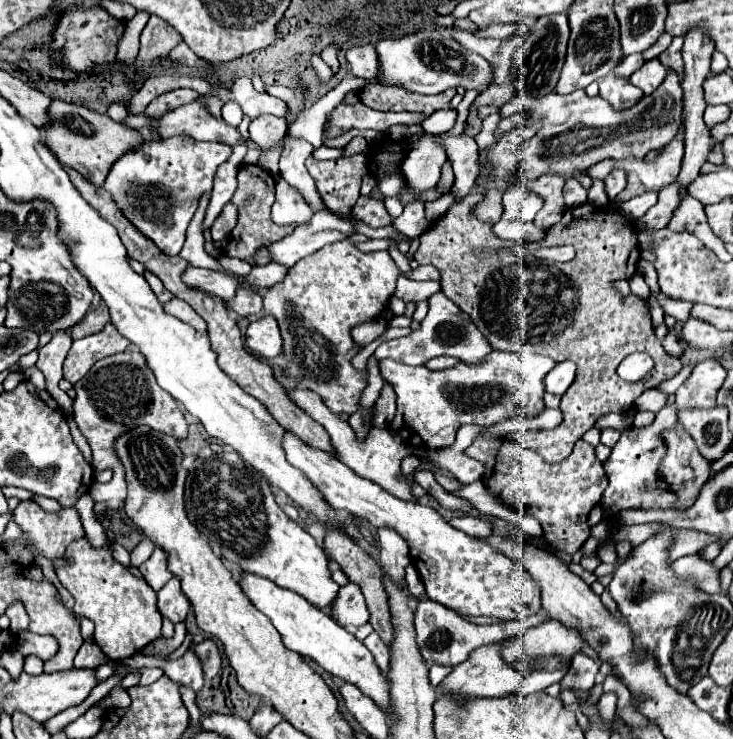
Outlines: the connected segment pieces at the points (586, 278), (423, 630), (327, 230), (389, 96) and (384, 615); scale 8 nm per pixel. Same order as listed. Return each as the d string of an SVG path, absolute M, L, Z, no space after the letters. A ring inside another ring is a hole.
M467 195L461 203L453 205L445 215L441 215L435 225L421 235L419 249L415 251L417 263L431 263L441 273L441 291L445 297L449 297L457 307L467 313L477 329L485 335L489 345L497 351L515 351L515 345L521 347L527 345L529 351L553 357L555 361L571 359L577 363L577 383L573 383L563 399L561 399L561 411L563 411L563 423L553 431L529 431L515 435L517 443L521 441L523 447L539 453L547 463L559 463L563 461L571 451L577 439L585 431L589 431L597 417L605 413L625 413L633 405L633 401L649 387L659 385L663 379L671 379L681 371L681 361L677 357L671 357L665 353L663 345L653 333L651 327L651 315L645 307L645 303L639 297L623 297L613 287L613 279L629 279L637 271L639 261L639 247L637 247L637 231L633 229L633 223L627 221L623 215L605 213L595 205L581 205L575 209L569 209L561 223L553 225L549 229L549 239L555 239L555 245L571 245L575 247L575 257L567 263L557 263L549 259L539 257L517 257L515 253L503 251L503 247L509 247L509 241L503 241L493 235L491 225L477 221L469 211L471 207L481 201L483 195ZM481 249L481 255L475 255L475 251ZM645 351L651 357L655 357L655 367L647 375L647 379L641 379L637 383L627 383L617 375L617 367L621 359L629 353Z
M419 601L417 609L415 609L417 645L419 645L423 659L429 665L437 663L437 665L445 665L445 667L455 667L455 665L463 663L473 649L493 643L493 641L499 641L499 639L505 639L509 635L523 633L541 621L545 621L545 617L531 615L529 619L523 619L523 621L503 621L497 625L475 625L475 623L459 617L455 611L439 605L439 603L433 603L433 601Z
M315 211L307 225L297 227L291 235L279 239L277 243L273 243L273 247L269 247L269 251L273 251L271 261L293 267L293 263L307 257L309 253L315 253L327 243L343 241L351 233L353 225L347 221L347 217L335 215L331 211Z
M369 85L359 91L359 99L367 107L377 107L379 111L421 111L431 115L437 109L449 109L449 101L455 91L445 91L439 95L417 95L399 87Z
M325 531L323 549L331 561L339 563L341 571L349 577L349 581L357 583L361 587L365 601L367 601L367 607L369 607L369 613L371 613L369 623L381 635L381 639L389 645L393 639L393 627L391 627L391 613L389 613L389 605L387 605L387 593L385 593L383 583L381 583L383 573L381 573L379 563L367 551L361 551L361 547L357 547L357 543L353 543L347 535L341 535L341 531Z

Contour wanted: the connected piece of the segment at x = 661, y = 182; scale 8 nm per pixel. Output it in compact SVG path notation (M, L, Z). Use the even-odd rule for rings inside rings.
M683 129L677 133L677 137L665 147L665 151L657 159L649 163L625 159L619 161L619 165L625 167L627 173L637 175L645 191L661 191L663 187L677 181L681 169L681 155L683 155Z

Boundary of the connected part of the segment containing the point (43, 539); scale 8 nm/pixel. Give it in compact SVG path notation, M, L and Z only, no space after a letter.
M21 501L13 515L33 547L43 551L51 561L65 553L69 541L85 535L75 509L47 513L35 501Z

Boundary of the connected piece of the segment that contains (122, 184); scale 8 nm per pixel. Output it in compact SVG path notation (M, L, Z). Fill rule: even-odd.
M143 135L141 143L133 147L133 151L127 151L113 167L109 169L109 175L105 179L103 189L109 191L117 207L121 207L123 215L149 239L155 241L155 245L167 253L167 255L179 255L183 243L185 243L185 231L199 207L199 199L203 193L209 193L213 189L213 181L217 175L217 169L221 163L225 163L233 155L233 149L223 143L203 143L195 141L189 135L173 135L169 139L147 139Z

